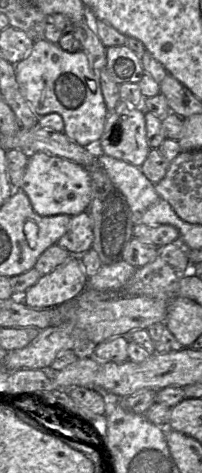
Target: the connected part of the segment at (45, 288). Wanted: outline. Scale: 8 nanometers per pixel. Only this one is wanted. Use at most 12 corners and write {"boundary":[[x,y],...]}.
{"boundary":[[81,256],[69,259],[20,298],[48,309],[87,287]]}

